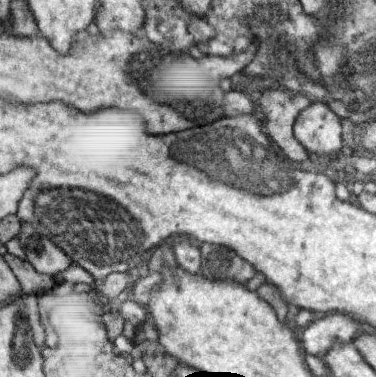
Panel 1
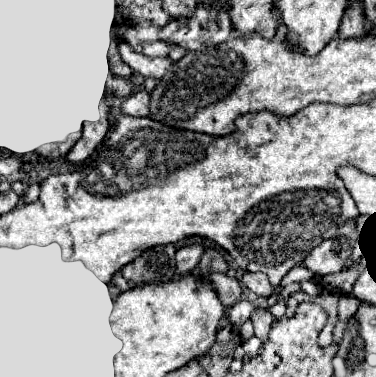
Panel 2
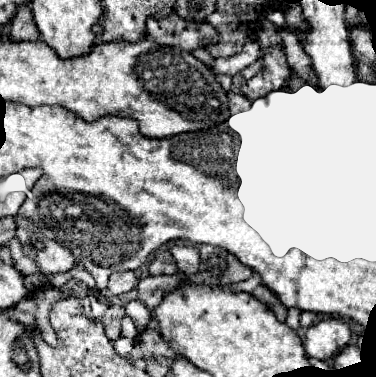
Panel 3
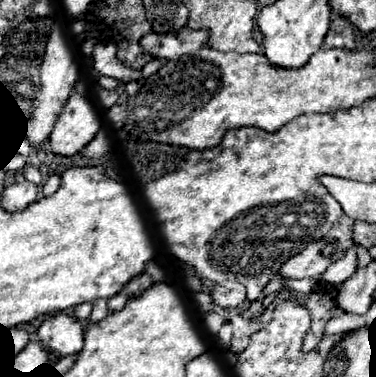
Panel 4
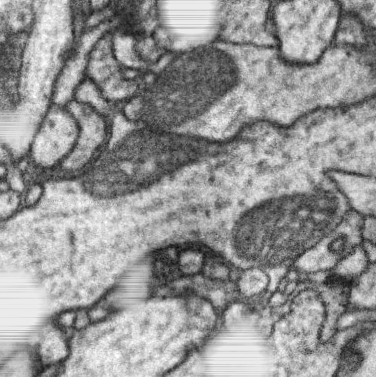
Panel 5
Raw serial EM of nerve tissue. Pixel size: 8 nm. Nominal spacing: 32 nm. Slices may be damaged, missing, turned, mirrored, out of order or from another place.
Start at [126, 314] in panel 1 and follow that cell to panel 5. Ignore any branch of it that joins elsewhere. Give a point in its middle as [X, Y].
[235, 313]

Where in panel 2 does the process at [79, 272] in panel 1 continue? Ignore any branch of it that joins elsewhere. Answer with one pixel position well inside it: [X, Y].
[298, 274]

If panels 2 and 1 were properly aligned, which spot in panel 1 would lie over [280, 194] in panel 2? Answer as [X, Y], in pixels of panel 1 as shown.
[95, 194]

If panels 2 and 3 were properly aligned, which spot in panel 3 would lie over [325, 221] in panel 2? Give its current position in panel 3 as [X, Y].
[50, 221]

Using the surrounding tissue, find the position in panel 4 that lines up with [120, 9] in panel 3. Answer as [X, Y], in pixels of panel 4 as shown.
[239, 17]

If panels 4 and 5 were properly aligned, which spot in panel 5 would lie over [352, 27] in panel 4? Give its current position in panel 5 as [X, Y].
[362, 22]

